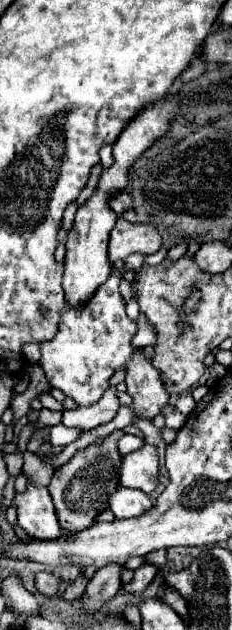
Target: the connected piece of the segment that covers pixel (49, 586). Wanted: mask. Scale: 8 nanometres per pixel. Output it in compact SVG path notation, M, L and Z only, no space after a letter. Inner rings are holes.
M41 572L41 574L37 574L35 578L37 578L37 590L39 590L41 594L45 594L45 596L55 596L55 594L57 594L59 584L61 584L61 578L59 578L59 576L49 574L49 572ZM39 578L43 578L45 582L41 584ZM39 584L41 584L41 586L39 586Z

